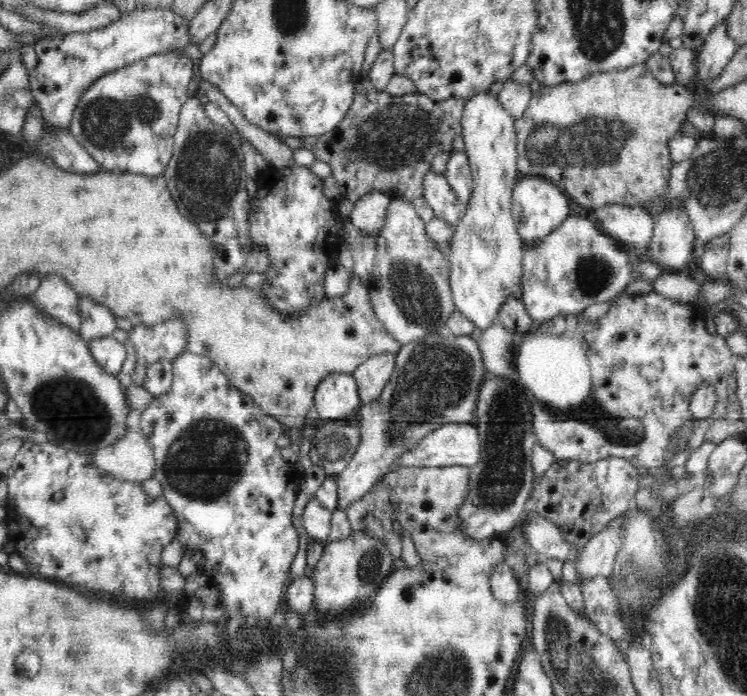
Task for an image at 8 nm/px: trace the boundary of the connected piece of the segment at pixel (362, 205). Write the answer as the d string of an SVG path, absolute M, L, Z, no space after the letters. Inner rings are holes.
M374 191L360 197L349 216L352 225L366 234L378 238L380 229L386 222L386 212L391 198L383 192Z

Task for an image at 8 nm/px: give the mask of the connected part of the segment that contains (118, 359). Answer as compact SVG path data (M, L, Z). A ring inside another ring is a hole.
M113 335L101 339L90 339L89 349L96 363L108 374L116 375L122 370L127 350Z

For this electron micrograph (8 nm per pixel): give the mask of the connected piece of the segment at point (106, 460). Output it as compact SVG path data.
M130 427L111 445L94 452L90 461L114 478L142 482L154 476L153 450L142 429Z

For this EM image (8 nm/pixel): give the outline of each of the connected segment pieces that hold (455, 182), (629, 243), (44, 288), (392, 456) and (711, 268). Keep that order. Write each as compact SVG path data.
M453 150L450 153L443 175L456 193L460 204L467 206L474 181L471 175L469 159L465 151L456 152L456 150Z
M607 204L591 210L590 216L606 235L614 237L634 258L646 255L655 222L646 207Z
M56 273L41 278L38 288L31 296L34 305L42 313L70 327L77 333L81 329L81 316L77 305L78 295L72 285Z
M442 330L426 333L420 342L410 341L395 352L394 371L384 385L380 396L371 403L357 408L360 429L358 448L348 466L334 477L338 485L338 507L344 509L363 497L377 481L390 471L396 458L418 446L418 442L430 431L446 423L470 423L476 419L475 405L485 379L485 365L478 340L472 335L448 335Z
M722 234L704 243L704 253L698 259L700 268L711 280L726 280L730 235Z

